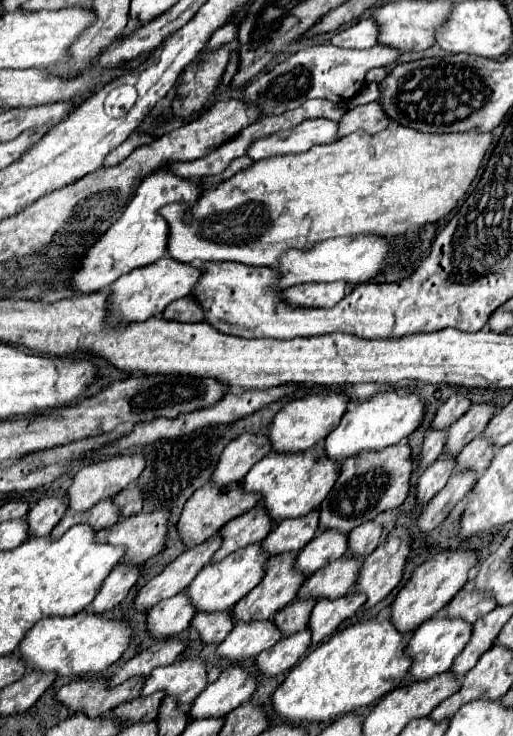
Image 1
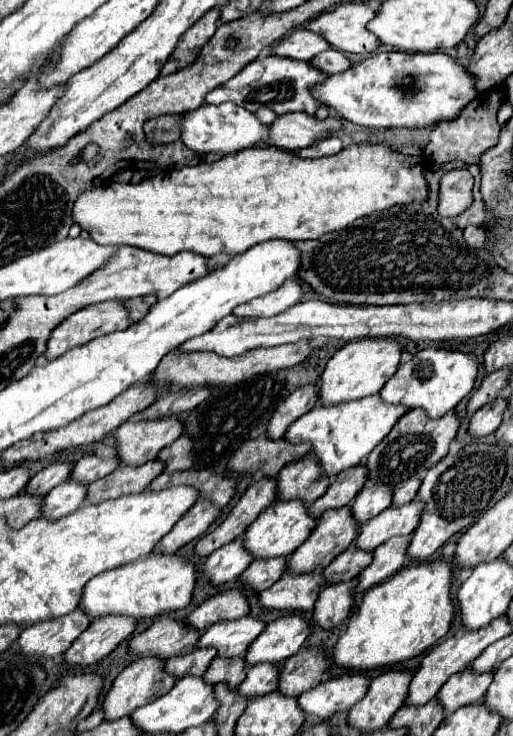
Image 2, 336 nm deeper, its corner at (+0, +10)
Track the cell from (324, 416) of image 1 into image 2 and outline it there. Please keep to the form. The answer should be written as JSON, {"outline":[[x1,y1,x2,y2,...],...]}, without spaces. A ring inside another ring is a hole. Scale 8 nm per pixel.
{"outline":[[361,338,345,344,341,350,335,352,335,356,327,362,321,374,319,402,323,406,335,406,341,402,351,402,377,394,389,380,389,376,393,376,393,372,399,368,401,364,399,356,401,356,401,344,397,344,395,340]]}

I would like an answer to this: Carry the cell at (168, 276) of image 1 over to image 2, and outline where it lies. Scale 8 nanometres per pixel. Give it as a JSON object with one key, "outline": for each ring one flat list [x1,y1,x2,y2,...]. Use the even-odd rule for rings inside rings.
{"outline":[[109,300,105,304,93,304,69,316,65,324,59,324,49,338,47,356,49,360,59,358,67,350,87,344,89,340,109,334,113,330,125,330,131,324,129,312,123,300]]}

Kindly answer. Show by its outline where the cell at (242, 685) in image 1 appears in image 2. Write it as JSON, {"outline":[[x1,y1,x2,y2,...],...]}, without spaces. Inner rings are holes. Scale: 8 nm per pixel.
{"outline":[[281,616,269,622,265,630,247,648,247,666,251,668,263,662,281,664,303,646,309,632,311,628,301,616]]}

